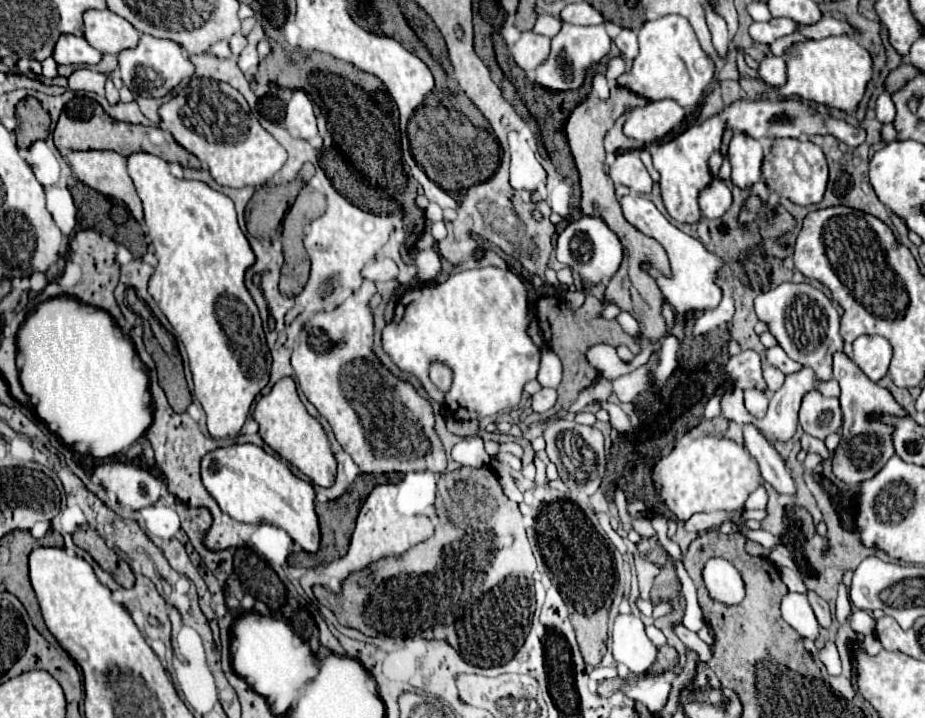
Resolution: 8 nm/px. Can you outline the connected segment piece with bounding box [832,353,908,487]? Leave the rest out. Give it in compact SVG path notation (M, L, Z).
M844 353L834 355L834 379L840 383L840 405L842 405L844 425L842 425L842 441L832 457L832 471L838 479L854 487L864 479L874 477L894 455L894 445L892 445L894 427L890 427L890 423L870 421L870 415L874 413L908 415L908 411L892 397L888 389L870 381L862 373L862 369L856 363L852 363Z

